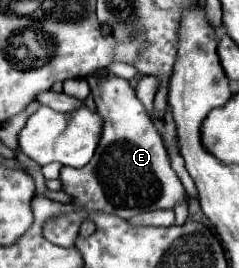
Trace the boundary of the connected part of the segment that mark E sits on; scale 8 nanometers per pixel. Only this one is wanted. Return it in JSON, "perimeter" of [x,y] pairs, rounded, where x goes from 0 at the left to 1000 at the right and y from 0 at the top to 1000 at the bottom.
{"perimeter":[[[439,265],[364,280],[356,295],[381,325],[406,422],[431,437],[431,496],[397,556],[397,586],[356,623],[255,631],[264,713],[297,728],[322,765],[356,765],[347,787],[197,825],[180,877],[255,922],[305,922],[331,840],[372,787],[431,787],[548,817],[615,780],[724,780],[774,743],[774,705],[741,646],[715,631],[682,519],[665,511],[598,384],[573,369],[548,310]]]}

